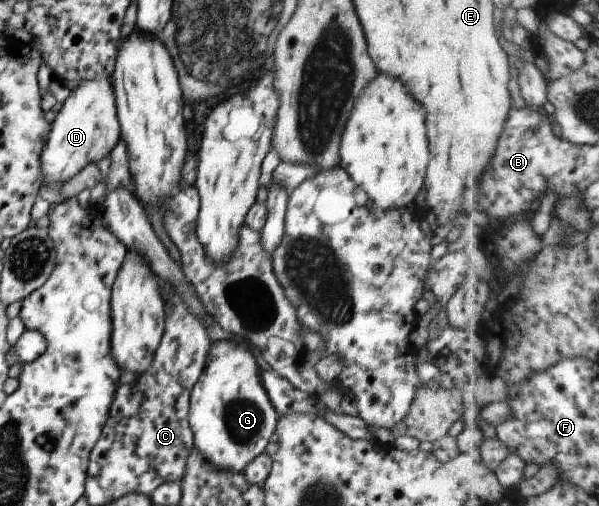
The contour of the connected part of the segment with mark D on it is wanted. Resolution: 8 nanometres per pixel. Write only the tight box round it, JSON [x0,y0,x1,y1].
[41,77,121,187]

